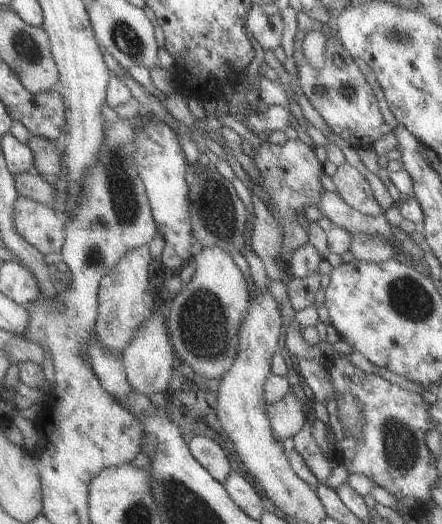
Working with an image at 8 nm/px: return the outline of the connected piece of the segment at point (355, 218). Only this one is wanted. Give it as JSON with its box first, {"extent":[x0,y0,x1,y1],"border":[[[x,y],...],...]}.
{"extent":[315,187,395,237],"border":[[[323,187],[315,206],[323,213],[323,217],[333,223],[333,227],[341,227],[345,231],[353,231],[353,233],[359,231],[359,233],[367,233],[367,235],[395,237],[384,215],[373,217],[355,211],[346,205],[337,193],[327,191]]]}

